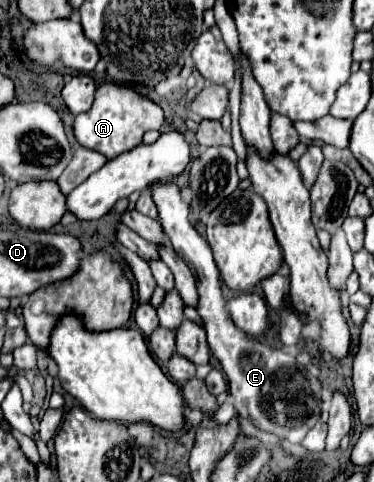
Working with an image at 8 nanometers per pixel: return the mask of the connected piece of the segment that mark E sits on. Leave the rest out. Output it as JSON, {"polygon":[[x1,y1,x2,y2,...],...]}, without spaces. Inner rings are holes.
{"polygon":[[173,182,153,184,153,200,159,210,163,230,173,244,173,250,185,258,185,264,193,270,199,288,199,316,205,322,207,342,213,356,221,362,223,372,229,380,229,394,235,398,235,410,243,418,251,418,253,424,277,438,289,442,301,442,305,434,315,426,321,412,321,382,301,364,297,358,285,354,283,350,273,350,261,342,249,340,231,322,225,300,221,294,219,270,213,262,211,248,205,238,201,238,195,226,189,222,187,206,181,200,179,188]]}

